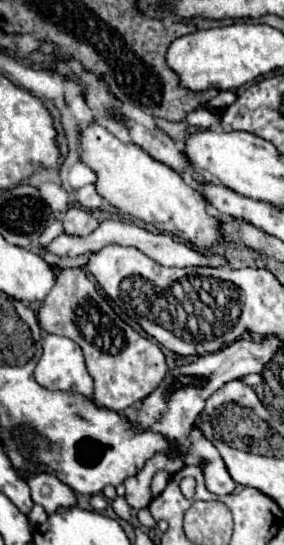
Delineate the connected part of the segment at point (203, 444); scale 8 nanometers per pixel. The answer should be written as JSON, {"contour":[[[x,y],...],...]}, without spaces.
{"contour":[[[194,424],[190,432],[190,446],[184,452],[184,462],[202,468],[206,488],[212,494],[232,494],[234,492],[236,482],[226,472],[226,464],[222,456],[218,456],[218,450],[214,448],[214,444],[206,440],[206,436],[202,436],[202,430],[198,428],[198,424]]]}

